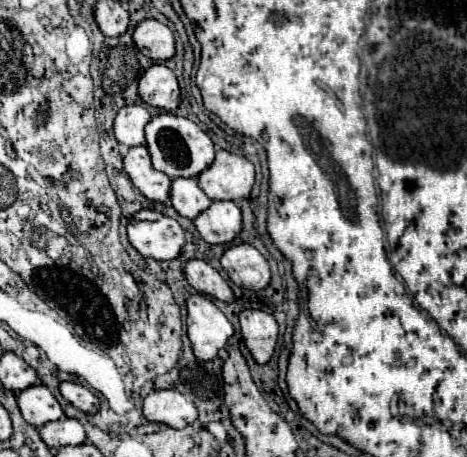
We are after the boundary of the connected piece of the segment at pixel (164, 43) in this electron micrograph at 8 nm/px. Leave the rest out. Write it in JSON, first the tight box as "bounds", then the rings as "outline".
{"bounds":[131,18,175,62],"outline":[[[151,18],[141,20],[135,26],[131,38],[135,46],[155,62],[169,60],[175,54],[175,38],[171,30],[159,20],[151,20]]]}

